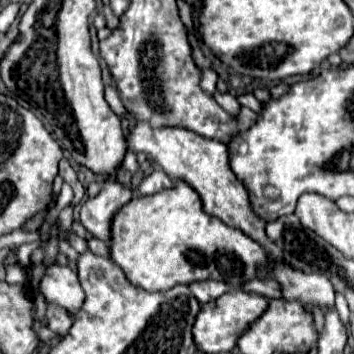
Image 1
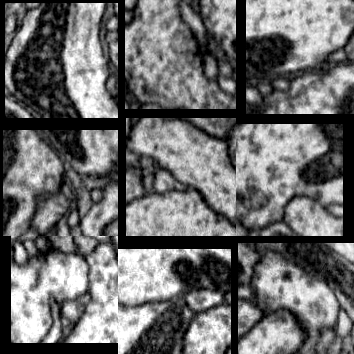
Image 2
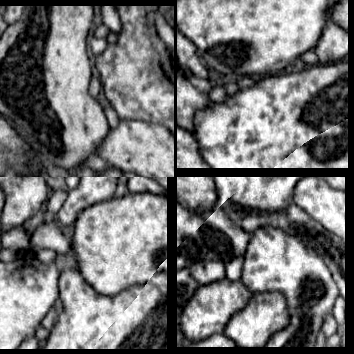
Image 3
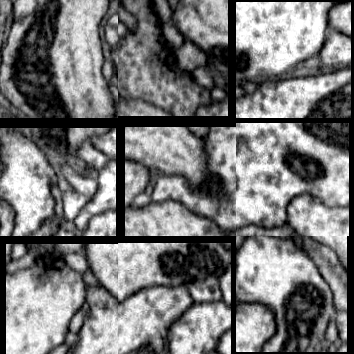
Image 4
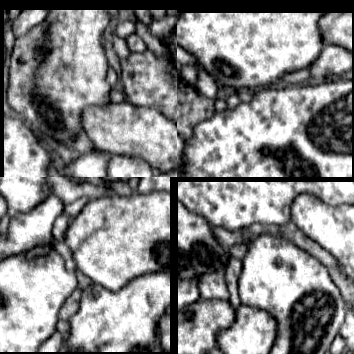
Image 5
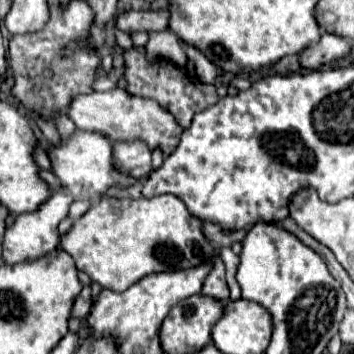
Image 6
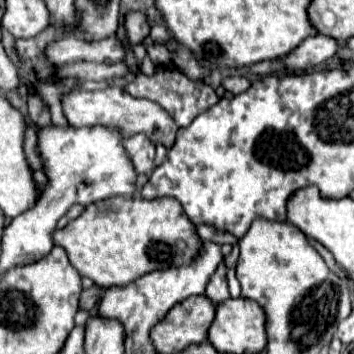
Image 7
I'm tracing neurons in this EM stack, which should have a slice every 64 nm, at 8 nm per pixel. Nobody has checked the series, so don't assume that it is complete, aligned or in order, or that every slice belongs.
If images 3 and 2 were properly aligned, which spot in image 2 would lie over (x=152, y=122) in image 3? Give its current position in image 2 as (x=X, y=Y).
(x=171, y=102)

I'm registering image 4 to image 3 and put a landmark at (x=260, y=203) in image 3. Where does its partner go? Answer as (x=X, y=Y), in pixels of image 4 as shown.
(x=255, y=221)

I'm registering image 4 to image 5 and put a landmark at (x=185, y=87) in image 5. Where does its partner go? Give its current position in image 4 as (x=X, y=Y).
(x=180, y=73)

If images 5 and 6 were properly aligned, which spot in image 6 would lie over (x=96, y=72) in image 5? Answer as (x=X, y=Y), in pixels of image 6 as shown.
(x=92, y=63)

